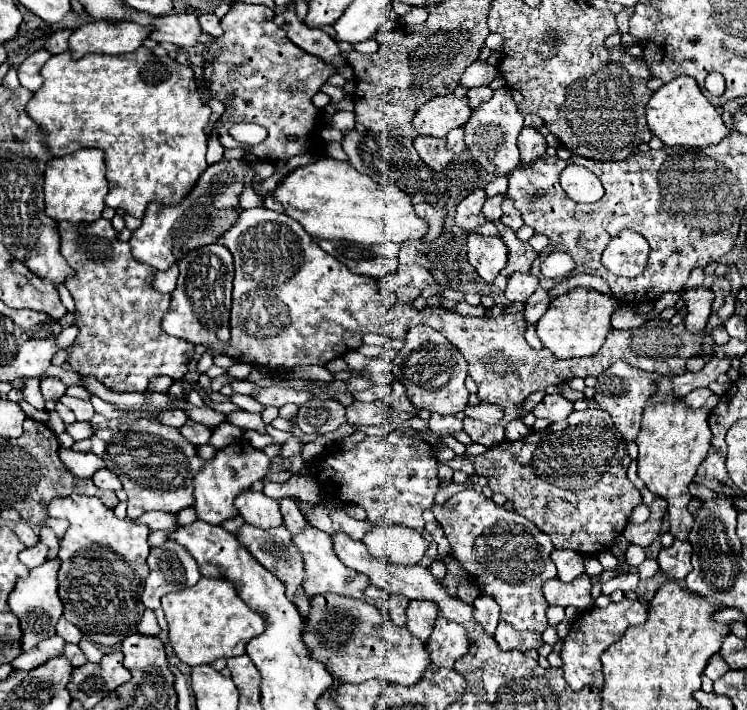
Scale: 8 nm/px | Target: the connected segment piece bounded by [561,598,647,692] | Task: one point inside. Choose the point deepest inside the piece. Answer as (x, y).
(598, 628)

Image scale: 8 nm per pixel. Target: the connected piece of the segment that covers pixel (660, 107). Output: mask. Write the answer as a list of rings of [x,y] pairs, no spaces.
[[[679,76],[669,84],[661,86],[653,92],[647,102],[647,124],[655,136],[659,136],[667,146],[685,146],[685,148],[703,148],[709,144],[719,144],[725,136],[729,136],[729,128],[725,126],[717,108],[703,96],[695,78]]]

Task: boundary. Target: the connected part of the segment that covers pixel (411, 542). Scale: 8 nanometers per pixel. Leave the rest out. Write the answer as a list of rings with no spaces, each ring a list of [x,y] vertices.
[[[399,524],[379,526],[367,532],[363,542],[375,558],[383,558],[385,562],[401,566],[419,564],[429,546],[427,540],[421,536],[421,532],[415,532]]]

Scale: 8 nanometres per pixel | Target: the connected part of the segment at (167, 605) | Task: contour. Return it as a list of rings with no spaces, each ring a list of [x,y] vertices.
[[[203,576],[191,588],[165,594],[161,598],[161,608],[169,622],[169,642],[177,656],[189,666],[211,664],[217,658],[241,656],[245,644],[265,630],[261,614],[249,610],[227,578]]]

